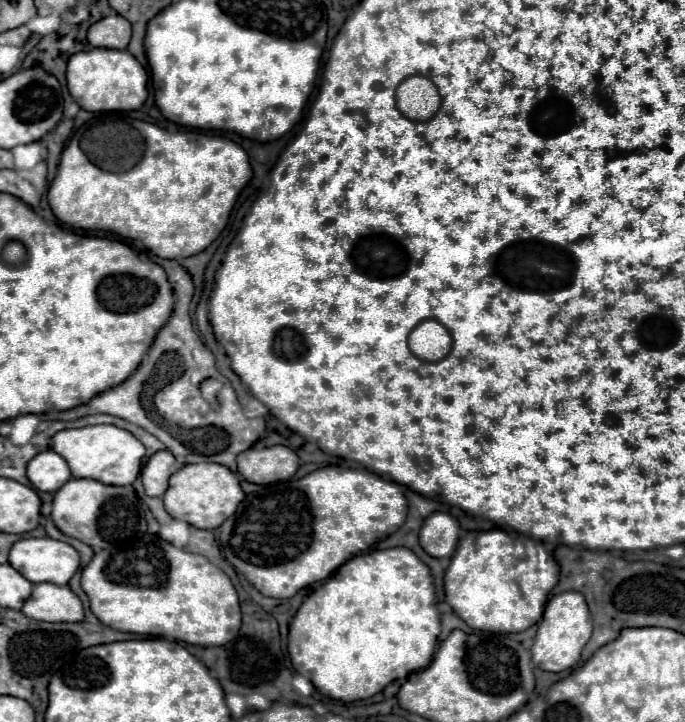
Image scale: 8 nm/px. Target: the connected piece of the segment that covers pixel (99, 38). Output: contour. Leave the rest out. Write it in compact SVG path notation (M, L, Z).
M118 14L106 16L100 22L92 24L88 30L88 42L94 48L108 48L108 50L126 50L132 36L132 28L128 20Z

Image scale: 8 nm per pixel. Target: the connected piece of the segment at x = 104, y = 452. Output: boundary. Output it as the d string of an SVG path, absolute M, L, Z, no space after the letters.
M112 424L60 430L58 434L52 436L52 450L68 462L74 478L92 478L102 484L114 486L132 484L140 476L142 460L146 454L144 444L140 444L140 440Z

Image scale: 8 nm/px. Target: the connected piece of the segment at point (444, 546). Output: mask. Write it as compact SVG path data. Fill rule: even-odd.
M434 512L426 518L420 530L420 546L434 558L452 556L458 544L460 524L456 518L444 512Z

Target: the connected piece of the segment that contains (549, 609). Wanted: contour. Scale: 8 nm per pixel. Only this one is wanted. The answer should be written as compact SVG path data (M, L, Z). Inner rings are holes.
M562 592L548 600L542 624L538 624L538 632L532 644L532 662L534 666L546 672L562 672L572 668L582 654L582 648L592 636L592 618L586 606L586 600L580 592Z

